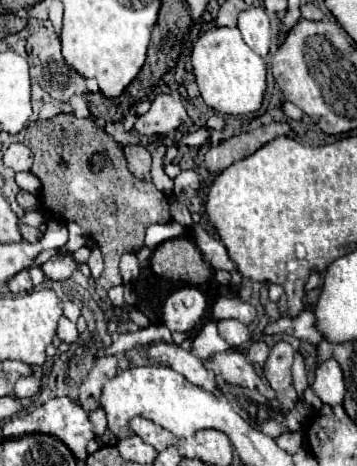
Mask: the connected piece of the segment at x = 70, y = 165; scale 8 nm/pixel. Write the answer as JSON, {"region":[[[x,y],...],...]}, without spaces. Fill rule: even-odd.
{"region":[[[61,113],[47,121],[33,121],[27,125],[23,143],[33,151],[31,173],[41,181],[39,199],[43,209],[53,217],[79,223],[85,235],[99,245],[105,257],[105,271],[99,279],[101,287],[121,285],[121,255],[137,253],[143,247],[143,241],[133,239],[143,239],[151,223],[171,221],[165,195],[153,183],[133,177],[123,149],[93,119],[75,119],[73,115]],[[93,153],[107,153],[107,165],[101,171],[93,171]],[[61,161],[65,163],[63,167]]]}

